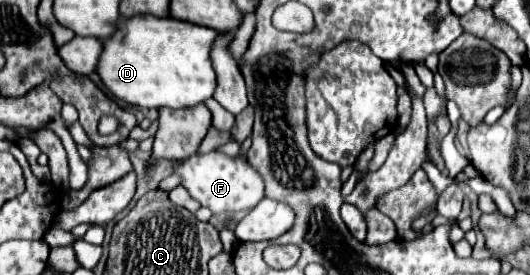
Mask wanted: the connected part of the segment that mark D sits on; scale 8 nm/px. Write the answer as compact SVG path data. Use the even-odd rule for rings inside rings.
M157 16L125 18L119 20L117 30L103 40L103 54L99 56L97 74L115 98L139 108L161 108L161 106L185 108L191 104L199 104L211 98L215 90L217 76L209 58L209 50L215 36L217 36L215 30L183 20L157 18Z

